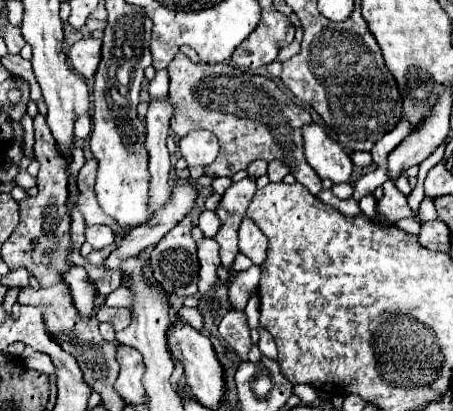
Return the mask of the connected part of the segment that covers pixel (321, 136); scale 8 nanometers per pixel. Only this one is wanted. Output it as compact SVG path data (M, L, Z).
M312 122L302 128L306 162L320 178L330 178L334 184L350 182L352 160L346 150L328 136L328 132Z

